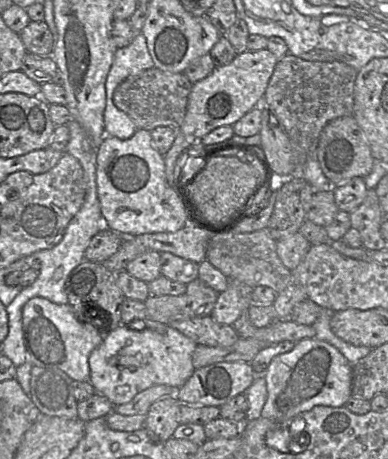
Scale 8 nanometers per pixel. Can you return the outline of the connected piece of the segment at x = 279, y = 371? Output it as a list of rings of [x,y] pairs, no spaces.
[[[316,338],[296,342],[291,351],[275,356],[264,372],[267,399],[261,416],[289,423],[315,406],[343,407],[352,397],[352,367],[338,349],[327,342]]]

